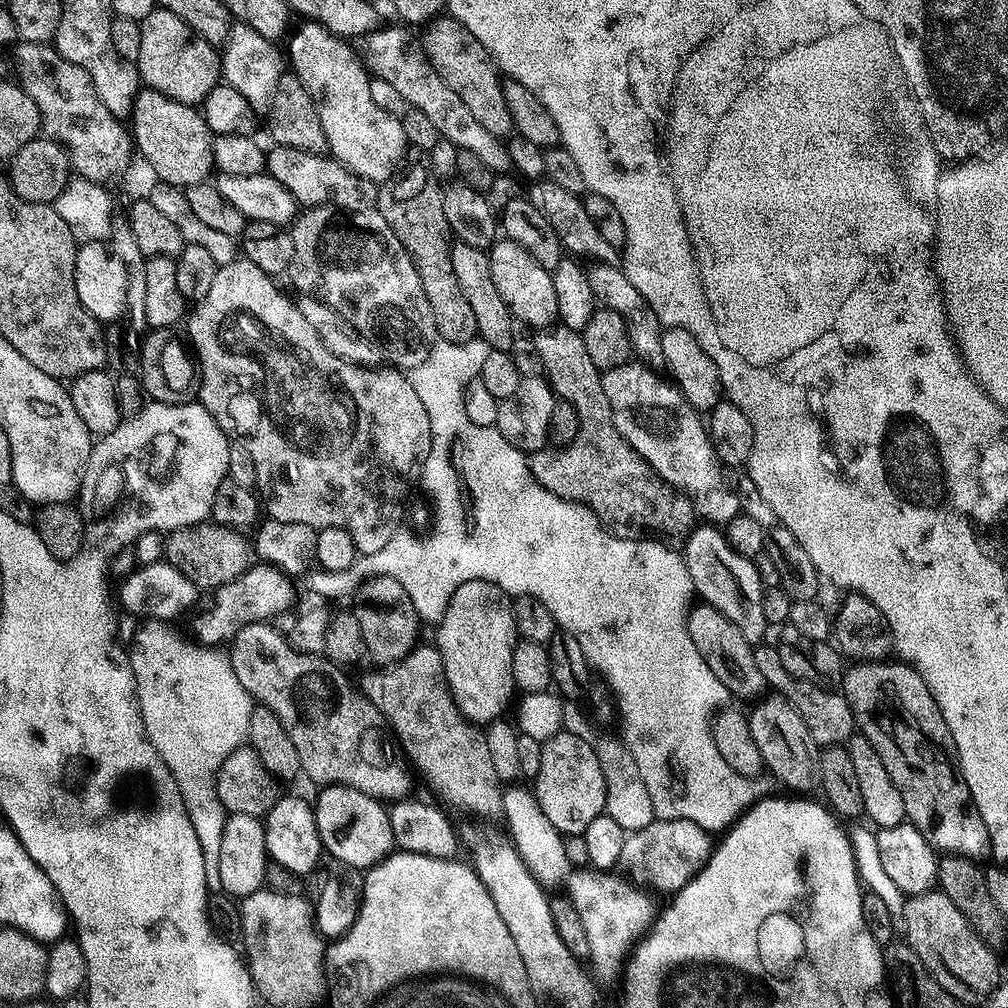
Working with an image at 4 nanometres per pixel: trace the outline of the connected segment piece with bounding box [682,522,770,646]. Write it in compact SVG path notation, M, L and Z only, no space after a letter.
M704 522L692 529L688 539L683 541L682 555L688 567L695 588L695 595L703 603L714 606L721 612L753 646L761 643L770 632L766 613L762 610L765 586L760 581L756 560L747 560L738 550L728 545L723 531L711 523Z

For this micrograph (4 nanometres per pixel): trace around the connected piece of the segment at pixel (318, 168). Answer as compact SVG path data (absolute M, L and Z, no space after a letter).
M276 144L266 152L266 172L273 176L290 194L294 194L297 205L304 208L329 207L341 212L366 212L378 204L378 188L370 180L363 180L351 172L341 160L331 155L310 154L306 150L294 150L290 146Z

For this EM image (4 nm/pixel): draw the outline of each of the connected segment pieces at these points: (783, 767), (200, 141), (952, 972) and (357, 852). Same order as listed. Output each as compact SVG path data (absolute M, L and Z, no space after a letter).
M775 694L765 695L756 706L757 708L753 712L749 711L747 713L748 725L750 726L750 734L754 734L754 742L757 743L758 750L762 753L765 769L769 773L772 771L786 787L793 788L796 791L793 793L811 793L808 791L812 787L815 789L820 782L820 754L822 748L821 745L814 742L814 738L810 738L810 730L806 730L806 722L802 722L802 714L798 714L798 710L794 710L791 702Z
M141 87L130 117L130 136L135 151L153 167L159 183L170 184L181 190L205 183L214 172L213 135L206 126L204 113L199 107L166 98L166 94L153 88Z
M939 890L923 892L907 897L904 904L903 939L909 948L918 954L921 965L927 966L933 960L944 967L948 976L953 976L968 992L987 994L1001 983L1000 964L996 961L993 945L989 944L979 932L966 922L966 914L954 906L950 898Z
M341 784L321 787L319 792L320 797L314 800L314 807L323 851L352 868L367 870L381 864L394 848L389 809L373 796Z

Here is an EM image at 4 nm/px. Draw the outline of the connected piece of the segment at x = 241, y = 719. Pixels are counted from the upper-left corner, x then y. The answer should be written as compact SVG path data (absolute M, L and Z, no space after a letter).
M159 618L149 619L148 622L149 624L141 626L140 633L136 636L136 649L131 649L130 652L142 722L146 726L146 734L154 750L158 750L170 774L174 774L174 782L178 782L186 814L190 814L194 834L198 834L198 846L202 846L206 886L209 893L216 894L222 889L222 878L218 878L218 850L222 846L222 826L226 815L218 798L216 776L220 773L222 762L226 762L233 750L247 741L248 723L254 701L238 680L238 674L234 672L227 651L216 652L220 650L212 646L195 648L171 628L171 623Z

